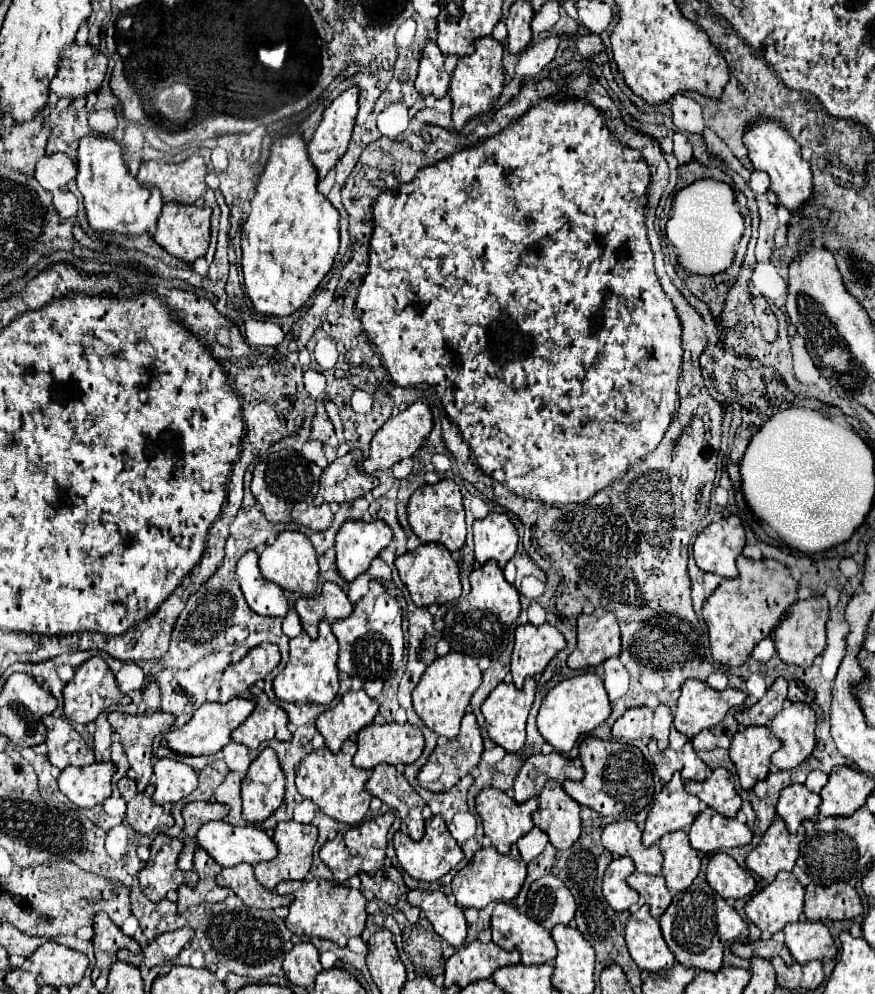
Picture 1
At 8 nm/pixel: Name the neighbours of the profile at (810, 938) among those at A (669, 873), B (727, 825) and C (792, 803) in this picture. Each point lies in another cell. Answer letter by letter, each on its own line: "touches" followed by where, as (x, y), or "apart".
A: apart
B: apart
C: apart

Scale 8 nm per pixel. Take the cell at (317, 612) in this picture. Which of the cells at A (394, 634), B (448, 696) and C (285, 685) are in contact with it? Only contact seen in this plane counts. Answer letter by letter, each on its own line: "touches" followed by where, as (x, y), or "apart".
A: touches (346, 617)
B: apart
C: touches (317, 629)

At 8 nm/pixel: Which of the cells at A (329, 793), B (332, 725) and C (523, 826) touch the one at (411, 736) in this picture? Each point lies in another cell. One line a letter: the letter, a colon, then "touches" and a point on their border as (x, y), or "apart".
A: touches (352, 759)
B: touches (364, 727)
C: apart

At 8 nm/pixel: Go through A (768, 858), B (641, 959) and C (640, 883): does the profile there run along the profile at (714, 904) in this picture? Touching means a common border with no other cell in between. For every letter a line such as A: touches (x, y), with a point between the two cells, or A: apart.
A: apart
B: touches (665, 942)
C: touches (667, 908)

